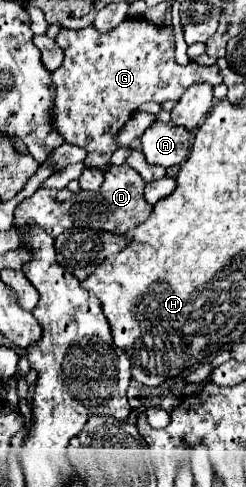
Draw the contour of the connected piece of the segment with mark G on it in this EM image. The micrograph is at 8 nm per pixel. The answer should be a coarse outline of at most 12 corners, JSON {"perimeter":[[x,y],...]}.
{"perimeter":[[174,26],[62,28],[52,124],[106,170],[144,102],[218,66],[174,58]]}

